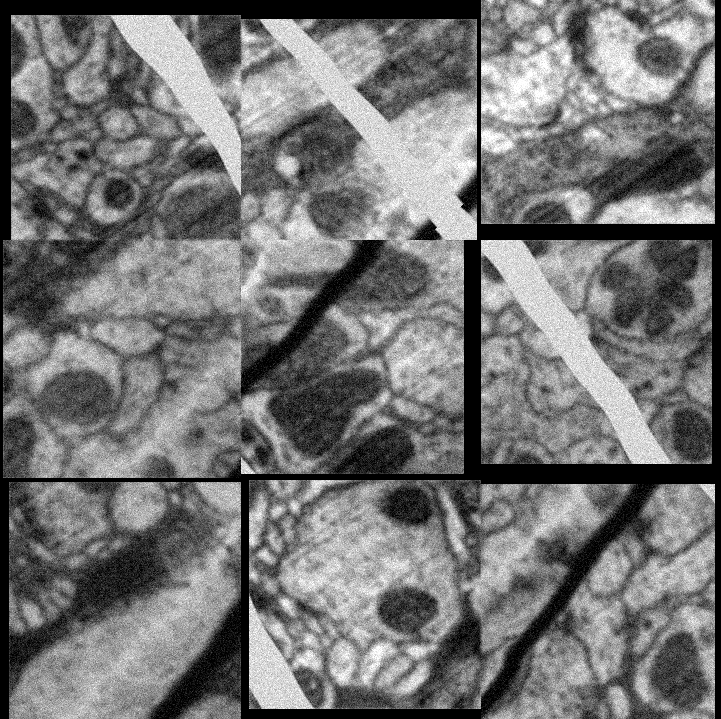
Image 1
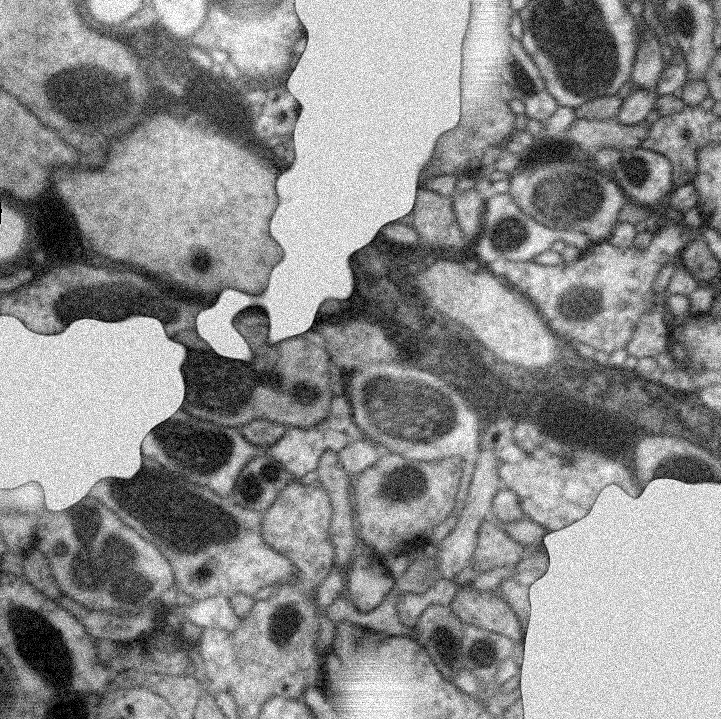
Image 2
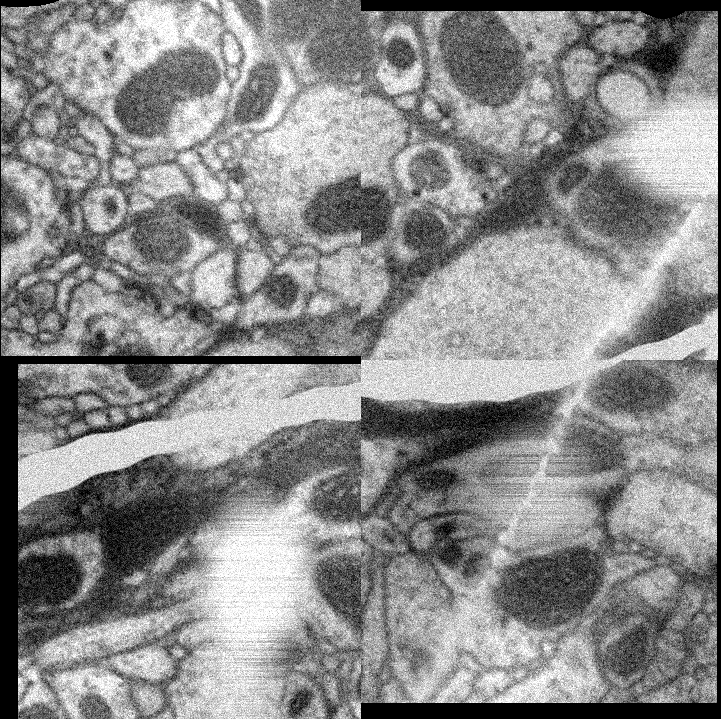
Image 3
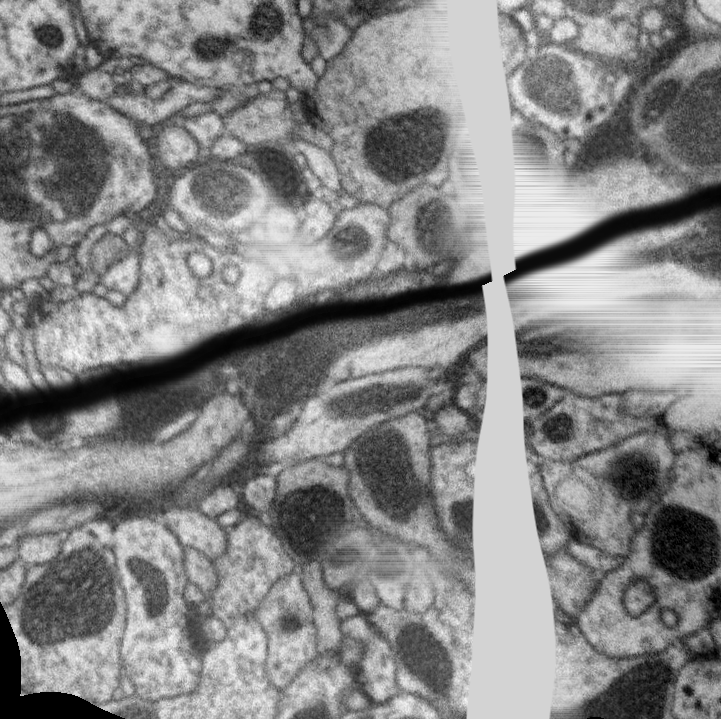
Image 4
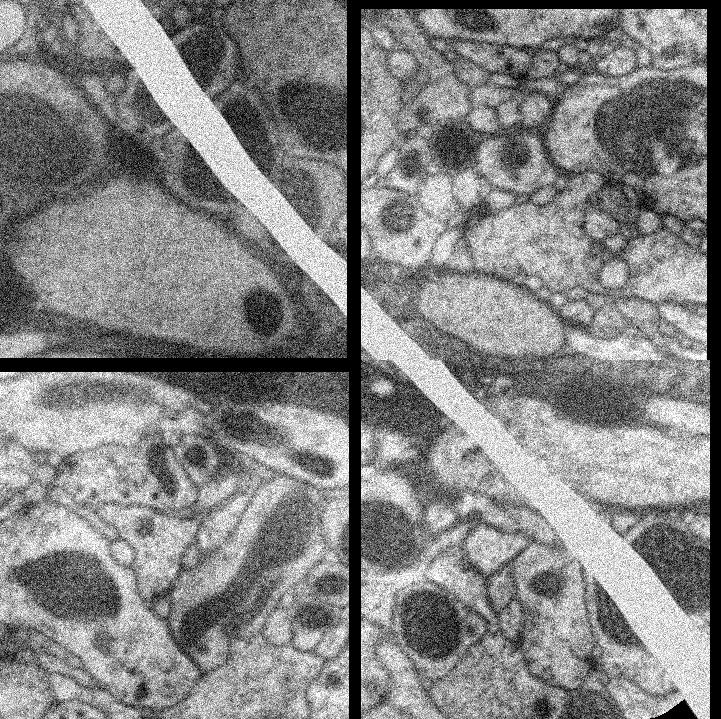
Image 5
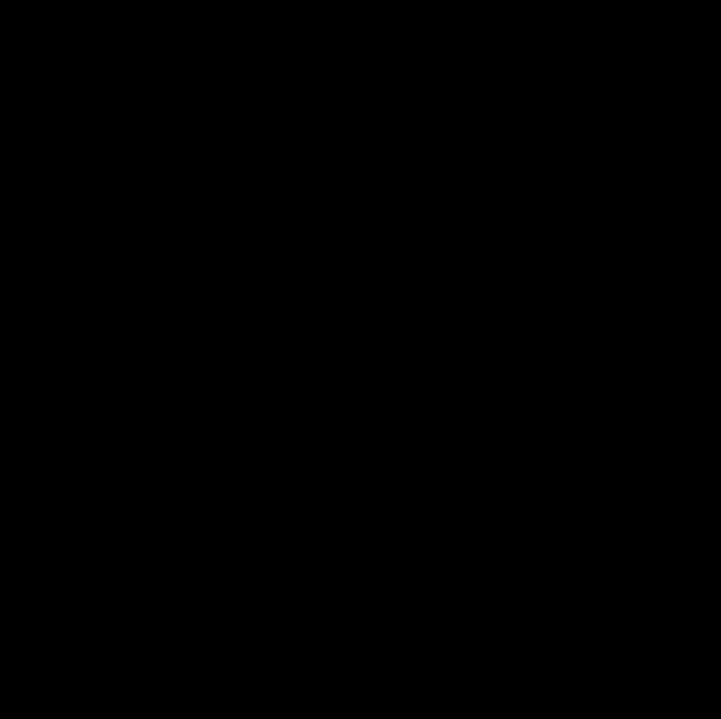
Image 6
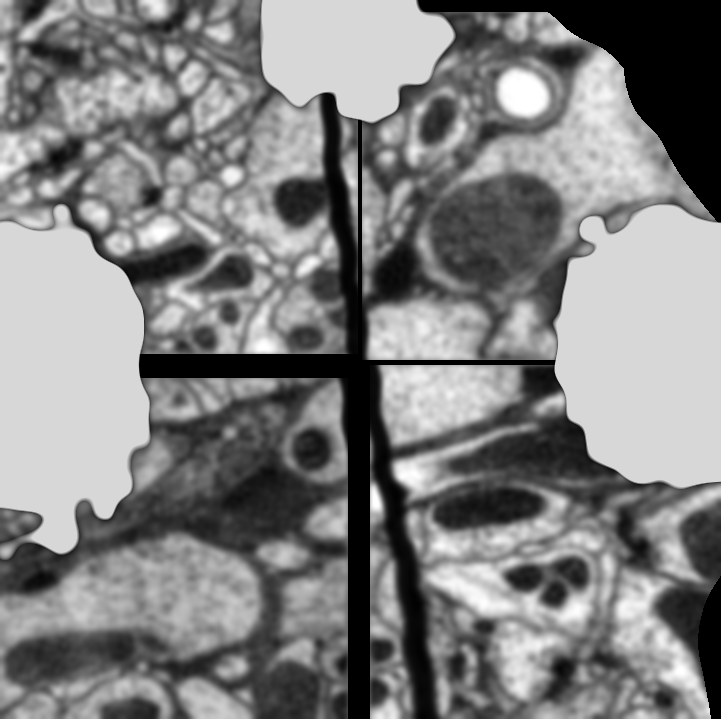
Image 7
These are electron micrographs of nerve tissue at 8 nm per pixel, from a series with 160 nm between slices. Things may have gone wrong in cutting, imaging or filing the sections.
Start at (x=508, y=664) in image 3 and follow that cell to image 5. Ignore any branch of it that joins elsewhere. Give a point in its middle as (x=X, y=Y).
(x=158, y=542)

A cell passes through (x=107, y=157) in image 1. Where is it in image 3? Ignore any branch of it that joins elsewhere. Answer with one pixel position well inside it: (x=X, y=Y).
(x=161, y=183)

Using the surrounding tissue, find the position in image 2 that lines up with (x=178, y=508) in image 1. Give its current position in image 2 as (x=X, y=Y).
(x=154, y=18)

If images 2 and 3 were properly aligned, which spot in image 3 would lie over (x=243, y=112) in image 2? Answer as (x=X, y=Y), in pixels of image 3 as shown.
(x=495, y=190)

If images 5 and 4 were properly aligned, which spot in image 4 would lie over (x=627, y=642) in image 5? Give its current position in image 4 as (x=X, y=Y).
(x=86, y=643)

